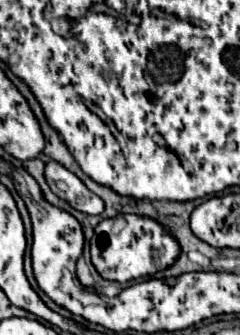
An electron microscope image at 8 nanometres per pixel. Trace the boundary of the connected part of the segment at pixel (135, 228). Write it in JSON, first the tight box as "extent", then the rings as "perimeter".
{"extent":[90,215,180,283],"perimeter":[[[118,215],[114,219],[100,221],[90,241],[90,255],[96,271],[104,279],[126,283],[170,267],[180,255],[180,247],[154,219],[140,215]]]}

